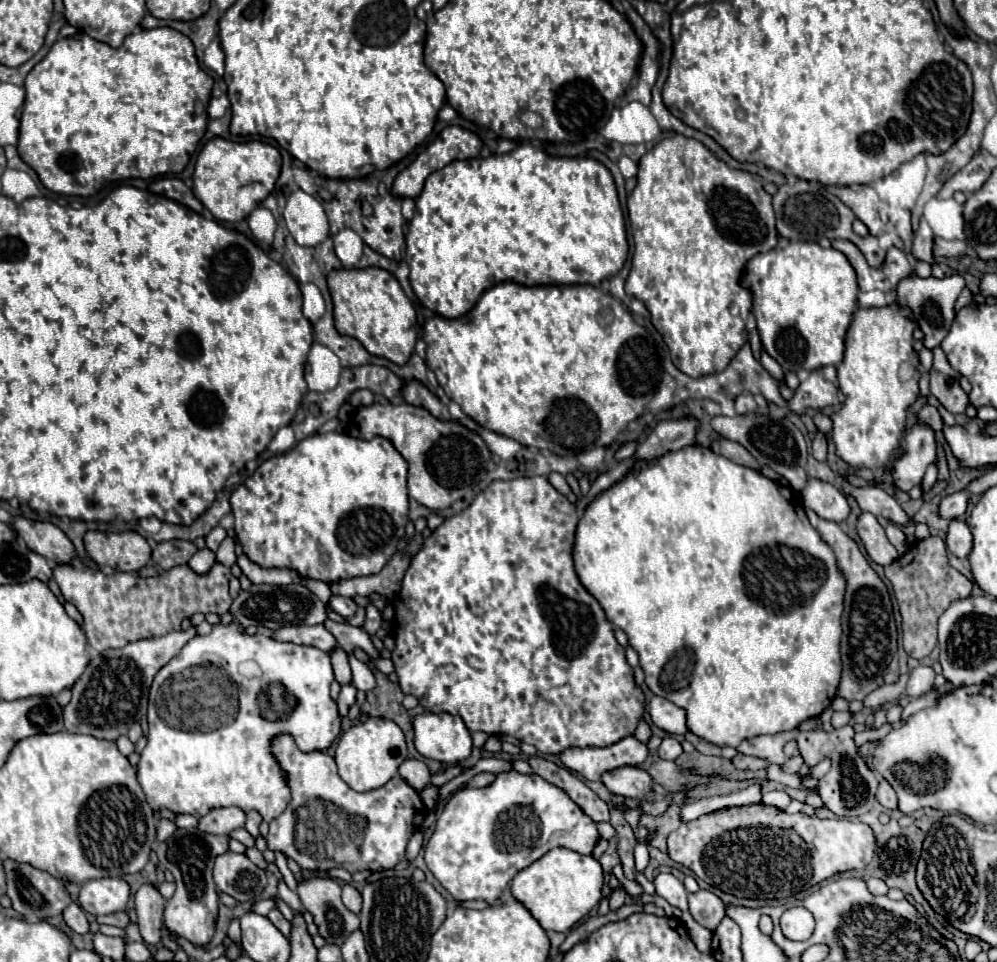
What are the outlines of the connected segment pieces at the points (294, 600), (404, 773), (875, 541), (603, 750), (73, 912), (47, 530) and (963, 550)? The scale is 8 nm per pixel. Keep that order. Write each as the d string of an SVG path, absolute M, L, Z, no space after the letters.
M251 585L249 591L241 591L233 599L229 613L235 617L235 621L241 619L243 627L257 625L259 629L267 631L289 625L319 625L327 619L325 605L303 585Z
M405 759L403 765L399 767L399 775L417 791L421 791L429 783L429 769L423 761L417 759Z
M863 513L857 521L857 533L859 533L869 557L877 565L889 565L891 561L895 561L899 557L897 549L891 545L891 541L885 535L885 529L877 523L875 515Z
M627 735L607 747L567 747L559 753L559 759L587 781L599 781L603 773L617 767L641 765L647 759L647 745L635 735Z
M71 903L65 911L63 911L63 919L65 923L75 931L75 933L87 933L89 931L89 923L85 919L83 909L77 903Z
M15 517L15 531L27 543L27 547L55 565L69 565L75 561L77 551L69 537L53 523L29 521L25 517Z
M951 519L949 529L947 529L947 539L945 539L949 551L957 555L959 559L965 559L967 553L971 551L971 541L973 537L971 537L969 527L961 519Z

